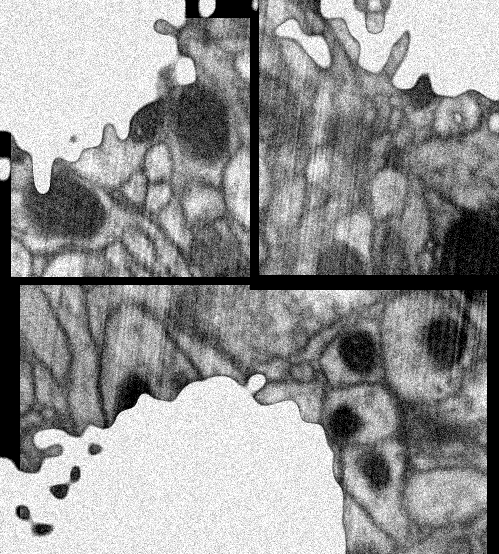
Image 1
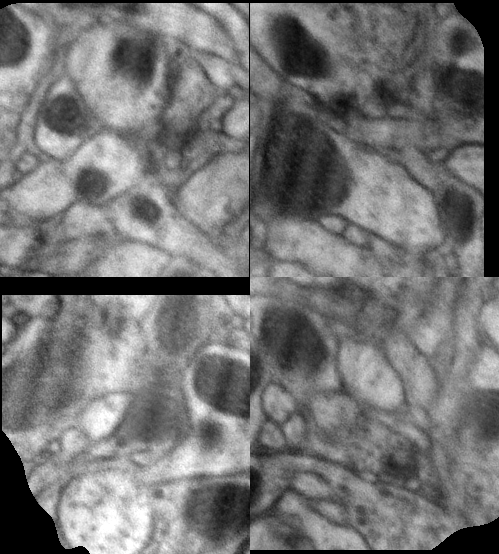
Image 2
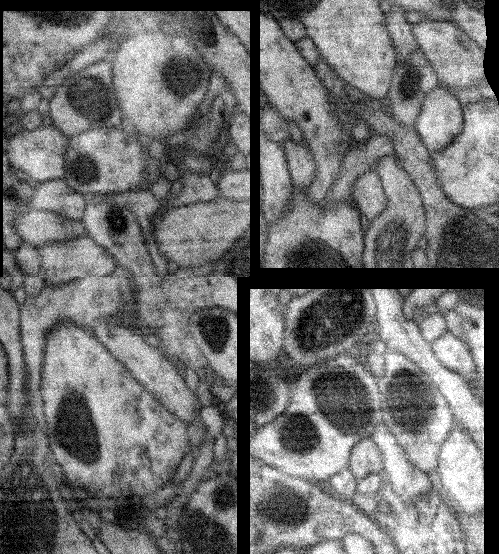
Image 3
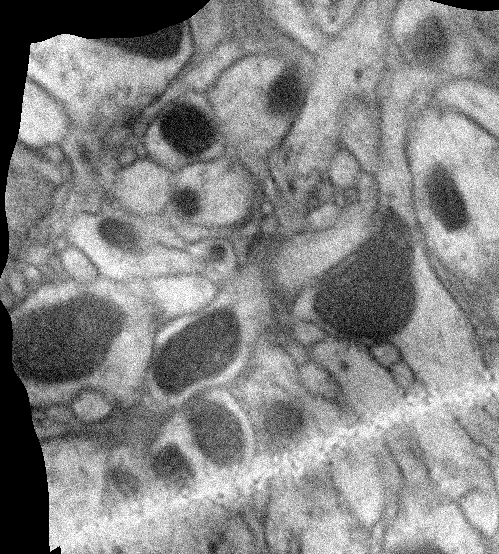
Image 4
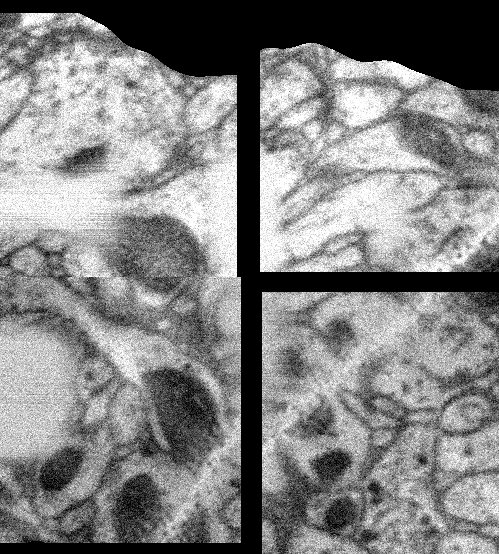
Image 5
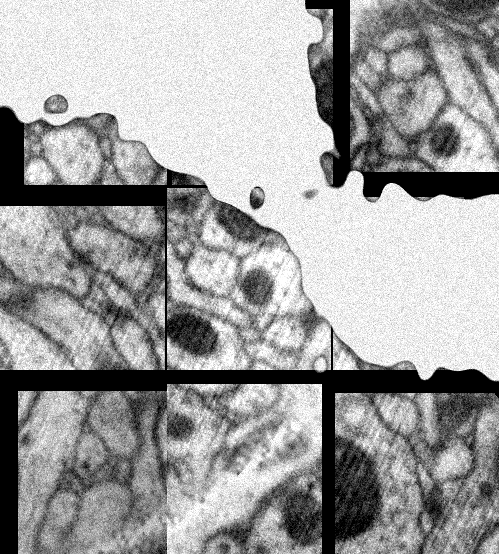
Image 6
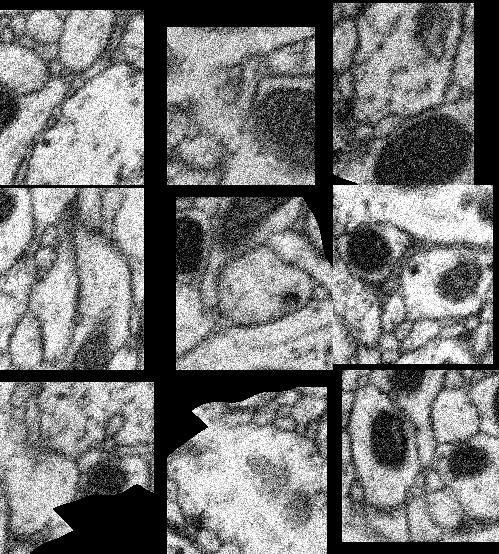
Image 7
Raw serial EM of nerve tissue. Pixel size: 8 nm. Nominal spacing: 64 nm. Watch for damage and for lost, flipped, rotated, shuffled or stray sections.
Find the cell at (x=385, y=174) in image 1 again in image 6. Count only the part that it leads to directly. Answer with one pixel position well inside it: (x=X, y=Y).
(x=398, y=413)

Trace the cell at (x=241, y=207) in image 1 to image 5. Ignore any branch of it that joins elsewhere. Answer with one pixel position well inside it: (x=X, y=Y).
(x=354, y=320)

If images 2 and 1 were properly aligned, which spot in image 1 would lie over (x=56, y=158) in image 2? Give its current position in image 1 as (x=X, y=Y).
(x=329, y=382)

